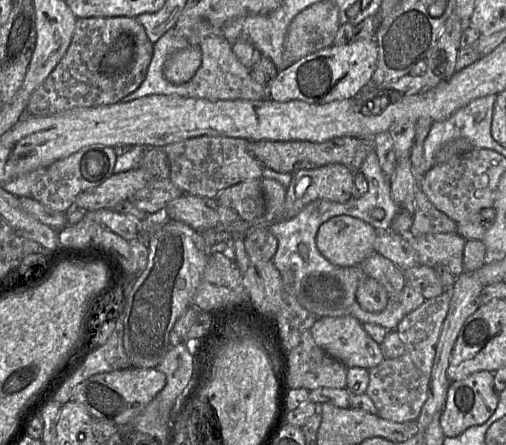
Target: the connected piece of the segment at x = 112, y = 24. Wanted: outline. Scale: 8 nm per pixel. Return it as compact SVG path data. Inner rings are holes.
M132 17L77 18L71 43L57 66L31 95L26 111L30 116L45 117L74 108L118 103L144 81L153 55L153 43L144 27Z

